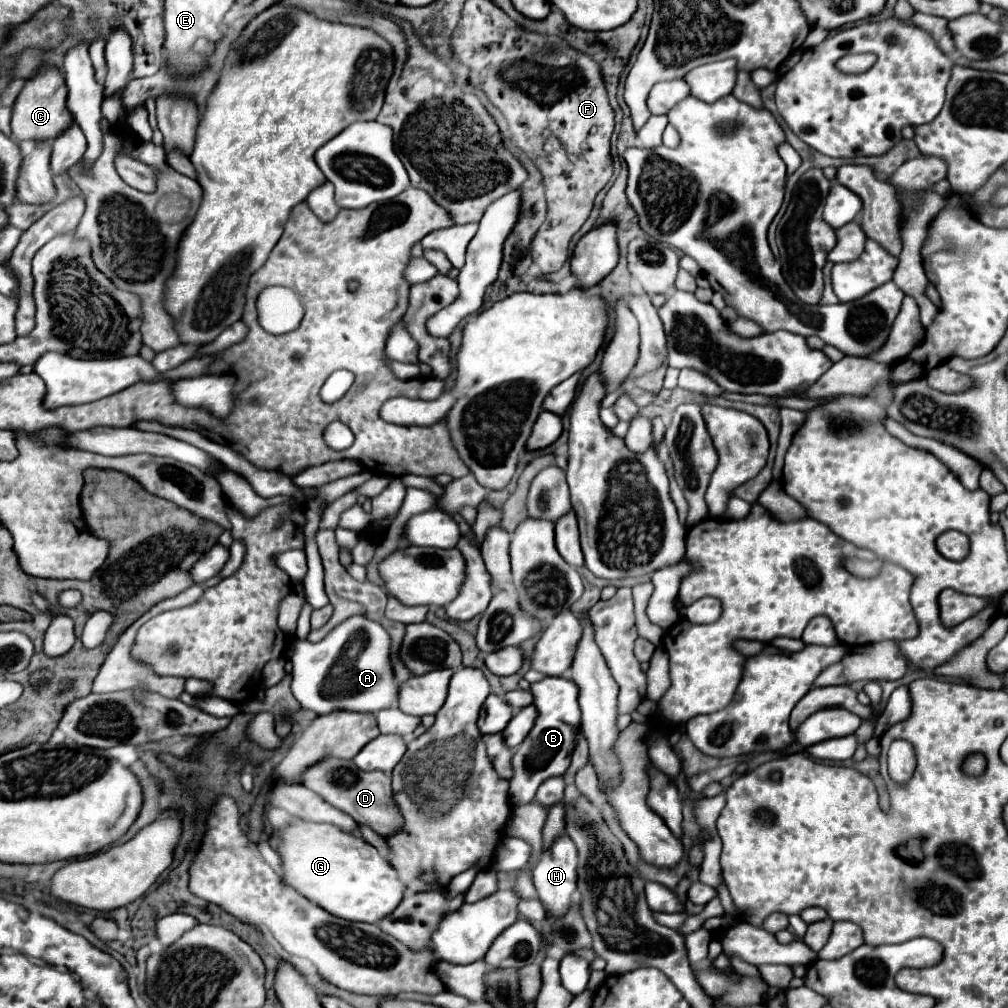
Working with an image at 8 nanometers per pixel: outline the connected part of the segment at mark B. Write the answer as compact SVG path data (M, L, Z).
M543 677L541 681L531 685L531 693L535 697L535 707L539 711L539 717L527 735L527 739L521 743L513 757L513 769L515 775L511 777L511 803L525 805L531 803L535 797L537 787L549 779L563 775L571 763L571 753L577 745L579 737L579 725L581 725L581 709L577 703L579 697L579 687L573 679L563 679L563 677Z

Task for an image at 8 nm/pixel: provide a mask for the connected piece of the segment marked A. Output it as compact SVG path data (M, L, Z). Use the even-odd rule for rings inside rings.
M363 615L349 617L319 643L295 641L291 663L291 691L295 699L301 707L311 709L317 715L335 709L377 713L397 701L399 685L389 663L389 635L379 623Z

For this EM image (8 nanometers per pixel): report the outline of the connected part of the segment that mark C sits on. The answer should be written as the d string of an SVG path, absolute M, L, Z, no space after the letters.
M55 67L41 69L37 77L27 81L23 87L21 95L17 97L13 105L13 119L11 119L11 129L15 139L19 141L53 141L53 137L59 137L69 125L73 123L73 117L65 105L67 89L65 89L65 79L61 81L61 71Z

